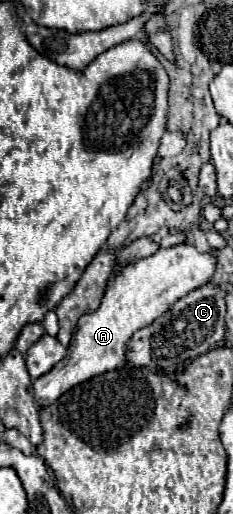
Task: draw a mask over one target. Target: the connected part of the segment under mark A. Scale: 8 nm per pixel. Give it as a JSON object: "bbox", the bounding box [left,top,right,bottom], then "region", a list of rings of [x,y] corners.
{"bbox":[29,244,215,406],"region":[[[177,244],[167,250],[157,250],[153,256],[133,260],[121,270],[117,270],[107,282],[99,308],[83,314],[77,322],[77,332],[73,334],[73,340],[67,346],[65,360],[61,360],[61,364],[55,364],[49,374],[39,376],[31,382],[29,390],[37,400],[37,406],[49,406],[69,388],[123,366],[127,340],[139,328],[149,326],[163,312],[167,312],[175,300],[207,284],[213,272],[215,258],[211,254],[197,252],[197,248],[191,244]]]}

